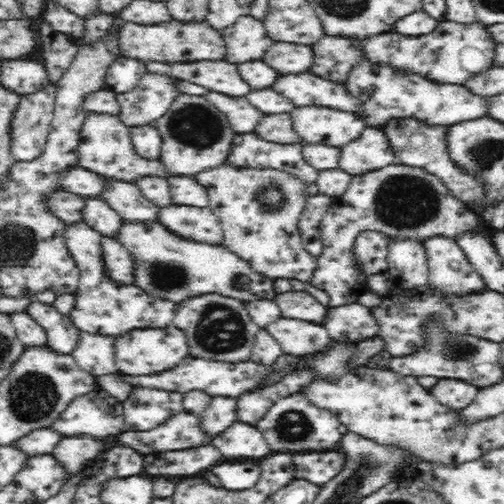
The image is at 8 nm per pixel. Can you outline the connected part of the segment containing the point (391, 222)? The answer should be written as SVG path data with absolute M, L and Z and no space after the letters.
M390 164L384 168L353 176L346 193L337 199L336 204L326 210L326 216L321 223L322 241L324 252L318 259L318 268L312 274L312 284L322 288L330 294L330 304L342 306L342 304L358 303L360 296L369 292L367 276L364 275L363 264L356 259L356 239L362 232L375 231L386 234L391 240L415 240L422 243L424 240L435 237L444 239L460 239L466 235L483 233L486 217L471 210L458 197L454 197L451 191L444 185L442 179L431 174L427 169L406 164Z

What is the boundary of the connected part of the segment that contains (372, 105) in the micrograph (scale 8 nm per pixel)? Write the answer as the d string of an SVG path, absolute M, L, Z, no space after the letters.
M364 56L364 58L362 58L362 60L360 60L360 62L358 62L358 64L356 64L356 68L354 68L354 70L352 70L352 72L350 72L350 76L348 76L348 80L346 80L346 84L348 85L348 88L350 89L350 91L352 93L355 93L359 97L362 97L362 99L364 101L366 101L366 103L364 104L364 109L366 109L366 113L368 113L368 118L363 118L363 116L361 116L360 114L356 114L356 115L358 115L358 117L364 119L364 121L366 121L367 126L372 126L372 127L380 126L381 127L381 126L384 126L386 124L386 122L388 122L392 119L397 120L399 118L404 118L404 117L419 117L420 119L425 120L428 123L435 124L435 125L454 125L454 124L458 124L460 122L466 122L467 120L476 120L476 119L482 118L484 116L488 117L488 112L490 112L490 107L491 107L490 97L485 97L484 95L480 95L480 93L476 93L476 92L472 91L471 89L469 89L465 85L436 84L436 83L430 82L429 80L426 80L425 78L422 78L421 76L418 76L416 74L408 74L407 72L401 71L399 68L390 68L389 66L378 66L376 64L372 64L371 62L368 62L368 59L366 56Z

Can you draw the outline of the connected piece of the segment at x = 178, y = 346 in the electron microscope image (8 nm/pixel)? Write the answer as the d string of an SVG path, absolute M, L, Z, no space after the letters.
M176 326L136 329L116 336L116 368L121 375L152 376L174 370L191 356L187 336Z

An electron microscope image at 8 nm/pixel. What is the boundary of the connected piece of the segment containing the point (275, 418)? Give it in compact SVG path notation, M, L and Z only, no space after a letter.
M295 392L276 402L270 408L268 416L255 423L262 430L264 438L272 450L290 450L290 452L304 452L304 450L334 450L338 448L342 435L340 420L335 412L318 408L304 392Z

